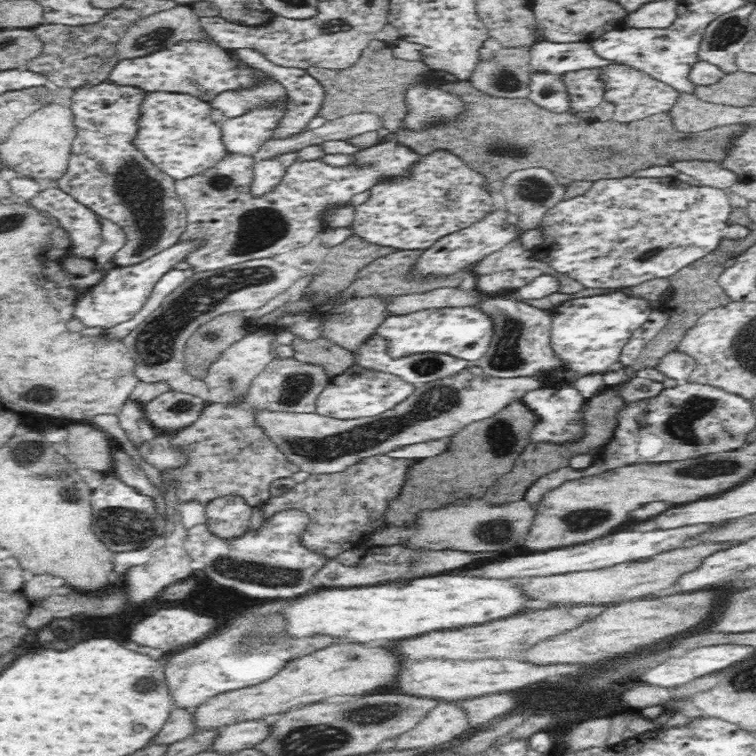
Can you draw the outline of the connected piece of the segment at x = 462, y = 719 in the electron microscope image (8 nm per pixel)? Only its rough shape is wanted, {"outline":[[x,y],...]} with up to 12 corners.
{"outline":[[438,704],[394,750],[437,749],[470,732],[464,712]]}

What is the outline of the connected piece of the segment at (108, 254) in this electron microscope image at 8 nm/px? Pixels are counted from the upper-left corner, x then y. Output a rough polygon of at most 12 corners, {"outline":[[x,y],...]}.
{"outline":[[96,215],[103,242],[93,260],[109,271],[125,246],[123,228]]}

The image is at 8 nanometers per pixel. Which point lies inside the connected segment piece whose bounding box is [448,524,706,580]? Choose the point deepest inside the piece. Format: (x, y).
(615, 548)

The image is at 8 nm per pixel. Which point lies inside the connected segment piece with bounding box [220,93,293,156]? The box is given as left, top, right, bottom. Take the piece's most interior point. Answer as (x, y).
(247, 134)

